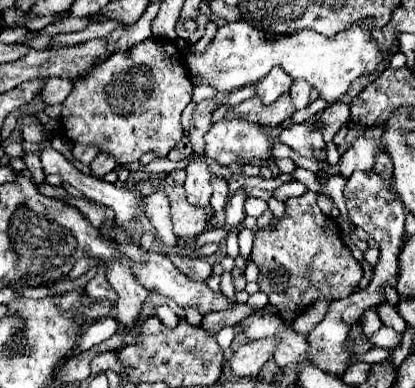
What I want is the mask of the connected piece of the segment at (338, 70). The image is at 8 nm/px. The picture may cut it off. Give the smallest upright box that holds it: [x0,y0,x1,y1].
[185,19,393,103]

